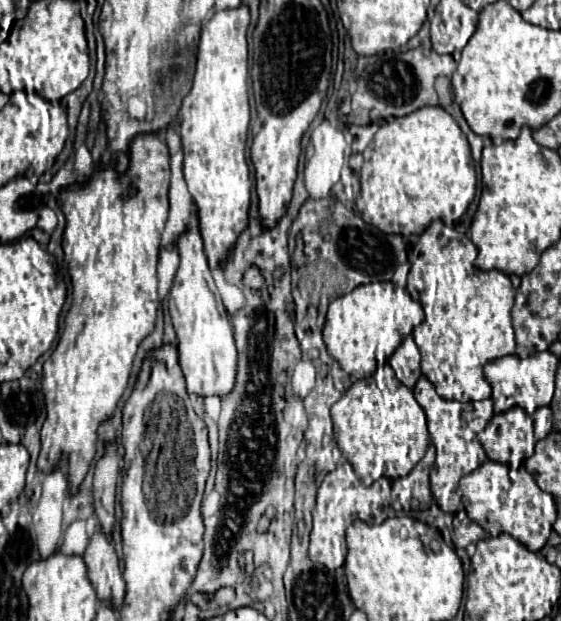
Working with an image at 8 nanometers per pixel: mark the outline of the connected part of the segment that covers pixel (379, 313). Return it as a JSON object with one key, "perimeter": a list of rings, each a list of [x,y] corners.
{"perimeter":[[[375,281],[355,287],[351,293],[331,301],[323,325],[323,341],[329,355],[345,373],[355,379],[365,379],[375,373],[375,367],[387,363],[393,351],[413,329],[423,321],[425,313],[419,301],[411,299],[405,287],[391,281]]]}

